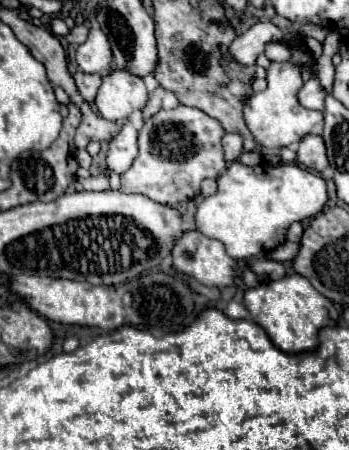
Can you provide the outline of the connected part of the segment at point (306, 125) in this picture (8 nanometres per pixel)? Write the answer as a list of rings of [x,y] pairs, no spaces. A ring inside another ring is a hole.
[[[292,44],[290,50],[292,50],[290,60],[270,64],[268,76],[266,76],[268,88],[258,92],[258,94],[252,94],[244,106],[246,124],[248,124],[254,140],[264,148],[282,148],[282,146],[288,146],[292,142],[298,142],[302,136],[310,134],[316,124],[320,124],[324,120],[322,112],[308,110],[296,100],[306,78],[310,78],[310,74],[312,74],[312,60],[310,58],[304,60],[304,54],[298,50],[296,44]],[[304,68],[306,68],[306,78],[302,72]]]

